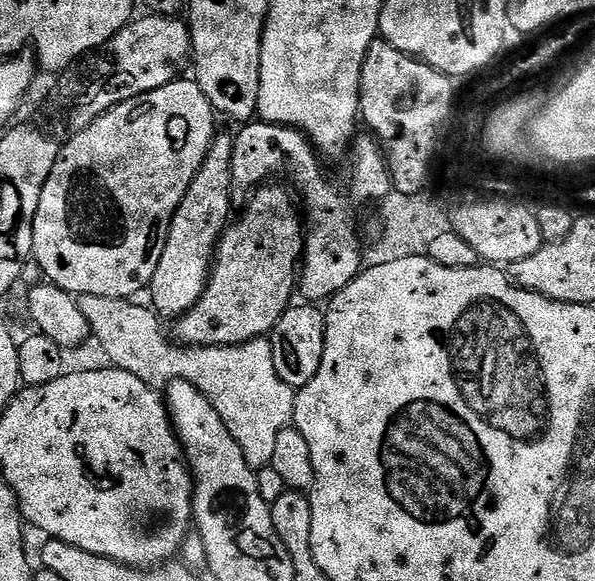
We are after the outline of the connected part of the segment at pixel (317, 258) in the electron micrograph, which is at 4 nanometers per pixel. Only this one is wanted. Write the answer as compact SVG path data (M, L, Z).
M260 119L242 124L238 129L241 130L235 133L231 159L234 186L238 190L253 191L270 179L280 178L277 177L280 173L290 177L288 180L299 190L303 213L307 218L305 256L299 269L299 289L302 294L305 292L306 302L328 302L336 293L343 291L347 283L355 280L363 268L361 237L357 234L357 213L353 207L373 201L379 203L393 190L389 167L380 145L375 137L367 133L354 138L349 153L351 195L344 197L340 187L321 170L322 158L309 138L298 129L290 129L287 125L269 125Z

